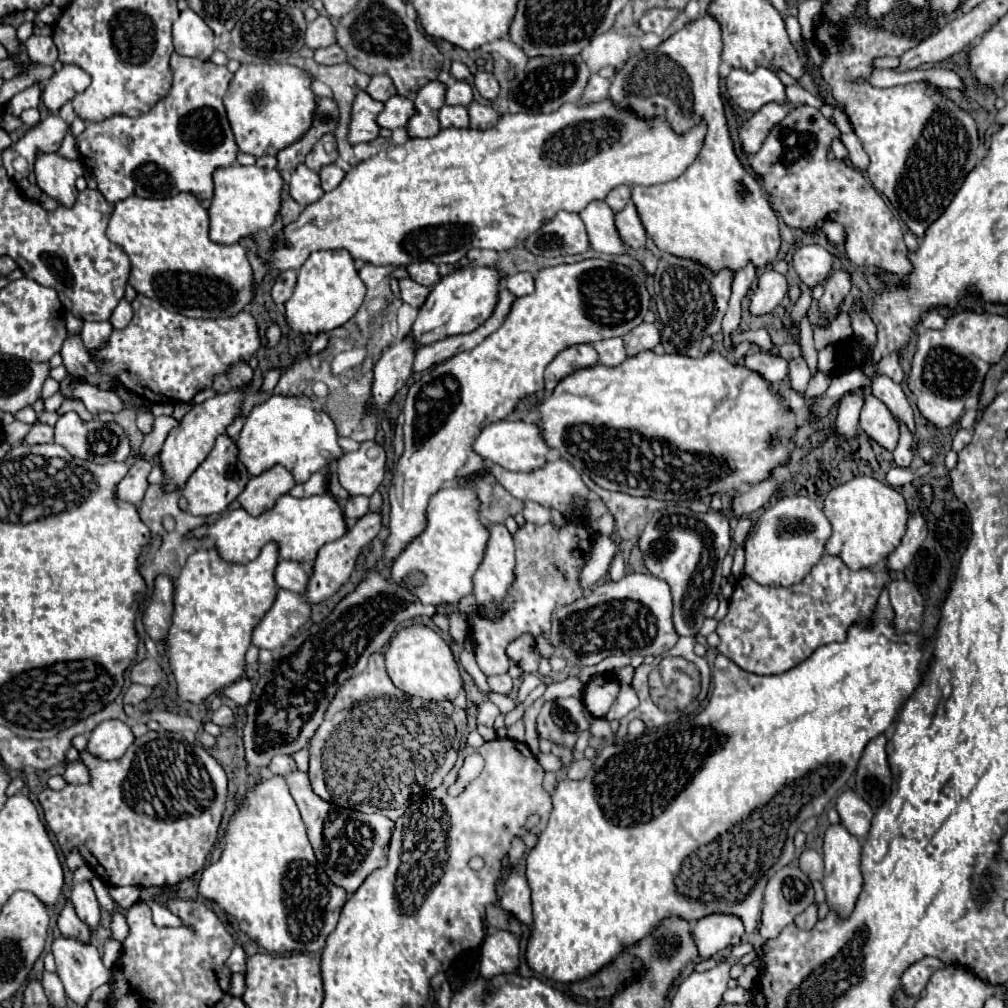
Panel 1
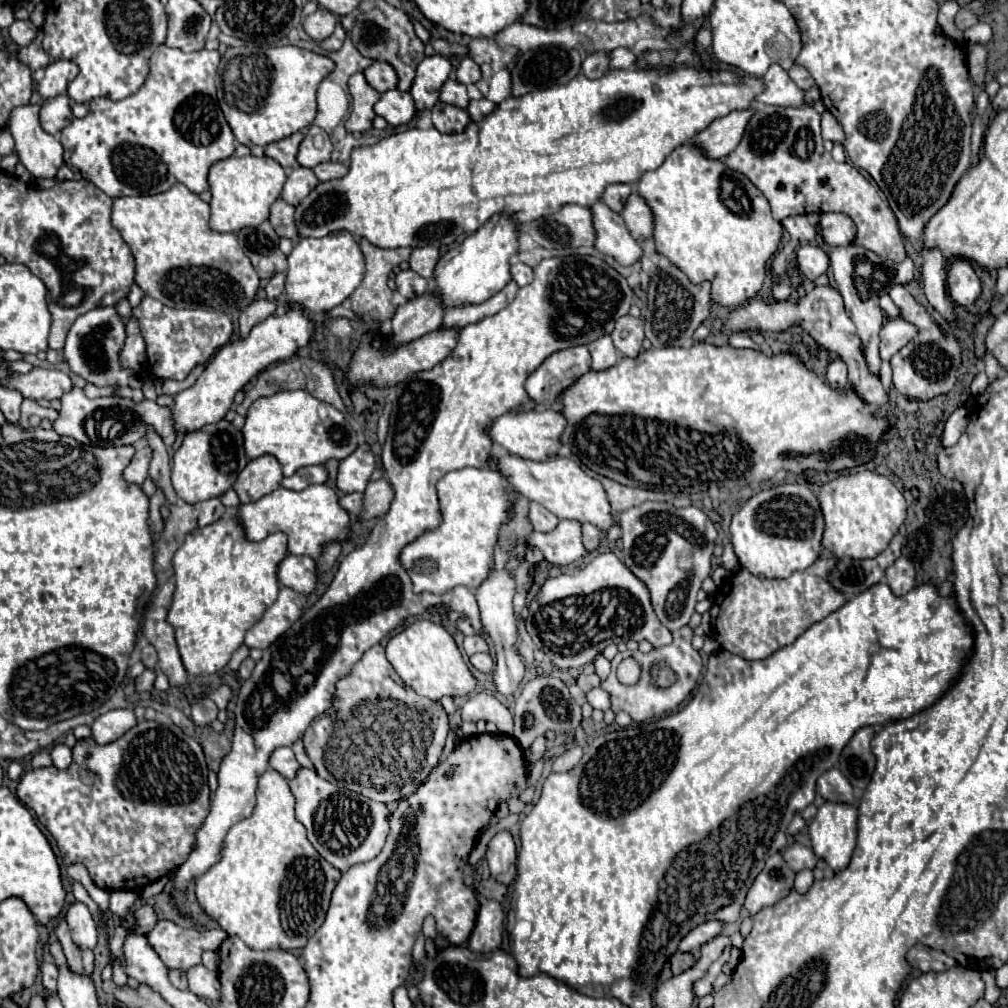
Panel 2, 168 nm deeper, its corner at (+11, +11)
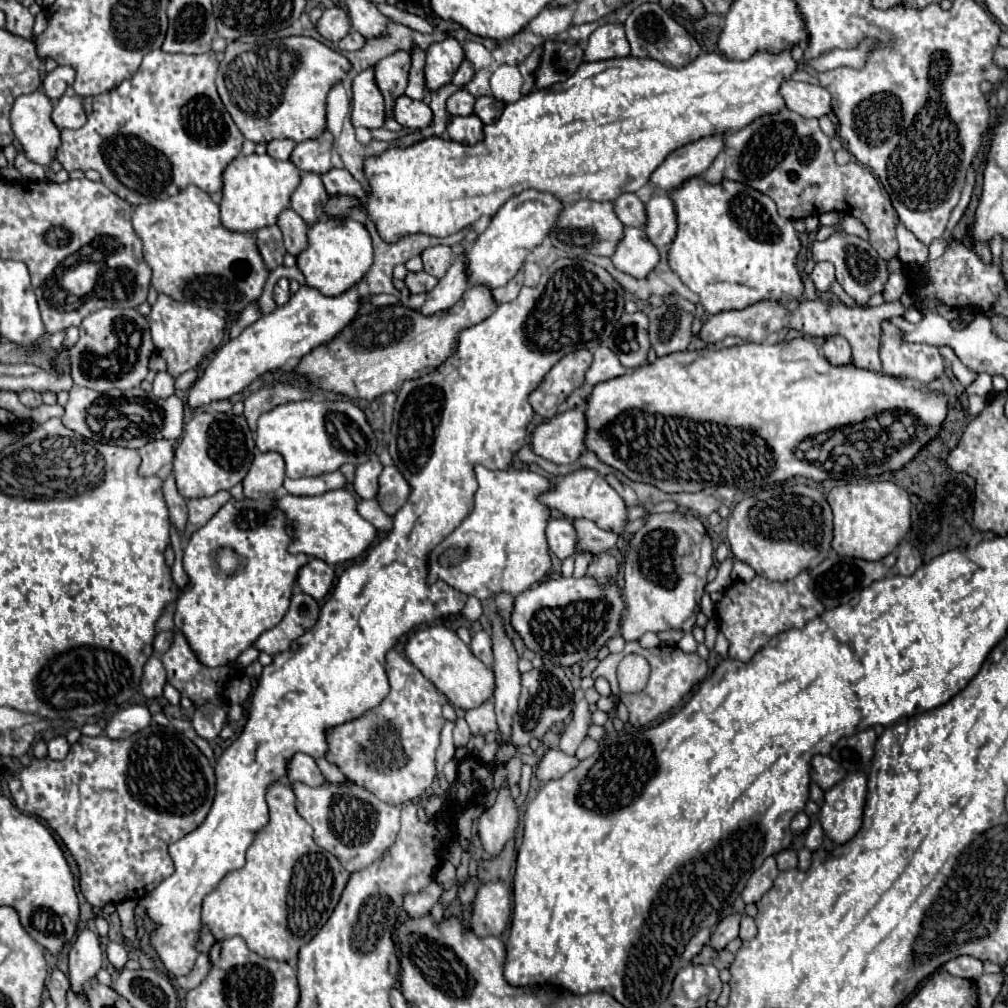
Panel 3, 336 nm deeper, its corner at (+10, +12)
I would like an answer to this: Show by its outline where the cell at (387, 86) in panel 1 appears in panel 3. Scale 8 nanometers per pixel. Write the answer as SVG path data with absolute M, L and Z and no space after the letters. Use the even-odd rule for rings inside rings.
M396 51L394 55L388 55L374 67L376 71L376 83L386 99L386 109L392 111L394 101L404 95L404 89L408 85L408 71L410 71L410 53L408 51Z

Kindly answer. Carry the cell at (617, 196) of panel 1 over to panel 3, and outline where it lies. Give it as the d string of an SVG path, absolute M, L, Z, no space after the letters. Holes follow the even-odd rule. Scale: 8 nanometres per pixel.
M634 193L620 195L614 201L614 207L616 207L618 219L624 225L628 225L628 227L644 227L646 225L646 207Z

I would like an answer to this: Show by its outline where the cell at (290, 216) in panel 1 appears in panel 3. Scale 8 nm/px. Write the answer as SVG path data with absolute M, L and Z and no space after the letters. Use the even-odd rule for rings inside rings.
M286 209L280 217L278 217L278 227L284 235L284 247L290 255L298 257L298 253L302 253L308 247L306 241L306 231L308 225L300 219L298 213L294 213L292 209Z

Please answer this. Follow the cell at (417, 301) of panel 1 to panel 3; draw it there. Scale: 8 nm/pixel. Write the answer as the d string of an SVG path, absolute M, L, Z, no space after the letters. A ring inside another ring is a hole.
M424 271L408 273L408 277L406 277L406 285L408 285L410 293L428 293L436 287L436 283L438 283L438 279L432 277L430 273L424 273Z

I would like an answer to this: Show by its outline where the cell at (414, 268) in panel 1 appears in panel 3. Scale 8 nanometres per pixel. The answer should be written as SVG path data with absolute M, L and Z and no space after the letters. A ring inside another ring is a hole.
M438 245L438 247L430 247L422 253L422 261L424 261L424 271L434 275L434 277L444 277L444 273L448 271L450 263L452 263L452 249Z

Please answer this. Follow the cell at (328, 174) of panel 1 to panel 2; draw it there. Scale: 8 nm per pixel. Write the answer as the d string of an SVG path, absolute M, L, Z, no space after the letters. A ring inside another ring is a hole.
M323 162L323 164L315 166L313 172L315 172L315 176L319 178L319 182L325 182L325 180L331 180L331 178L341 178L341 176L345 176L347 166L339 164L339 162Z

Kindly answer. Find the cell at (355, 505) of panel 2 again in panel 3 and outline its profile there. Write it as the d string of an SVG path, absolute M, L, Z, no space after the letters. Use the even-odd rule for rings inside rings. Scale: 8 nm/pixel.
M360 501L358 503L358 513L366 519L366 521L370 521L378 531L382 531L382 533L388 533L390 529L392 529L392 517L388 517L382 509L380 509L380 505L378 505L378 501Z

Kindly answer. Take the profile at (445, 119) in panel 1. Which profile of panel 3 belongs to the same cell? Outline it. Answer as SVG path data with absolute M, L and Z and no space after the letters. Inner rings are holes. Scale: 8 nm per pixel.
M468 115L468 117L452 117L452 121L448 123L448 137L456 143L462 145L476 145L484 139L484 123L476 117L476 115Z

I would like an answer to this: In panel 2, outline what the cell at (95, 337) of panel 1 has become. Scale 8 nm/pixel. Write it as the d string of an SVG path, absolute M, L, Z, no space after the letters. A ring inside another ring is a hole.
M113 306L95 308L95 310L81 314L73 322L73 326L67 334L63 354L75 374L79 374L81 378L85 378L87 382L91 382L99 388L103 388L103 386L135 386L137 384L135 372L125 370L119 364L119 350L123 346L123 340L125 340L125 324L117 316L115 308Z

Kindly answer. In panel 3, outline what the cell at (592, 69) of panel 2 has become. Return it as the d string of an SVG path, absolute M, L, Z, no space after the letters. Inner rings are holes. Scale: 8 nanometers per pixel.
M606 23L590 35L584 51L584 61L604 61L628 55L630 55L630 43L626 39L624 25Z

